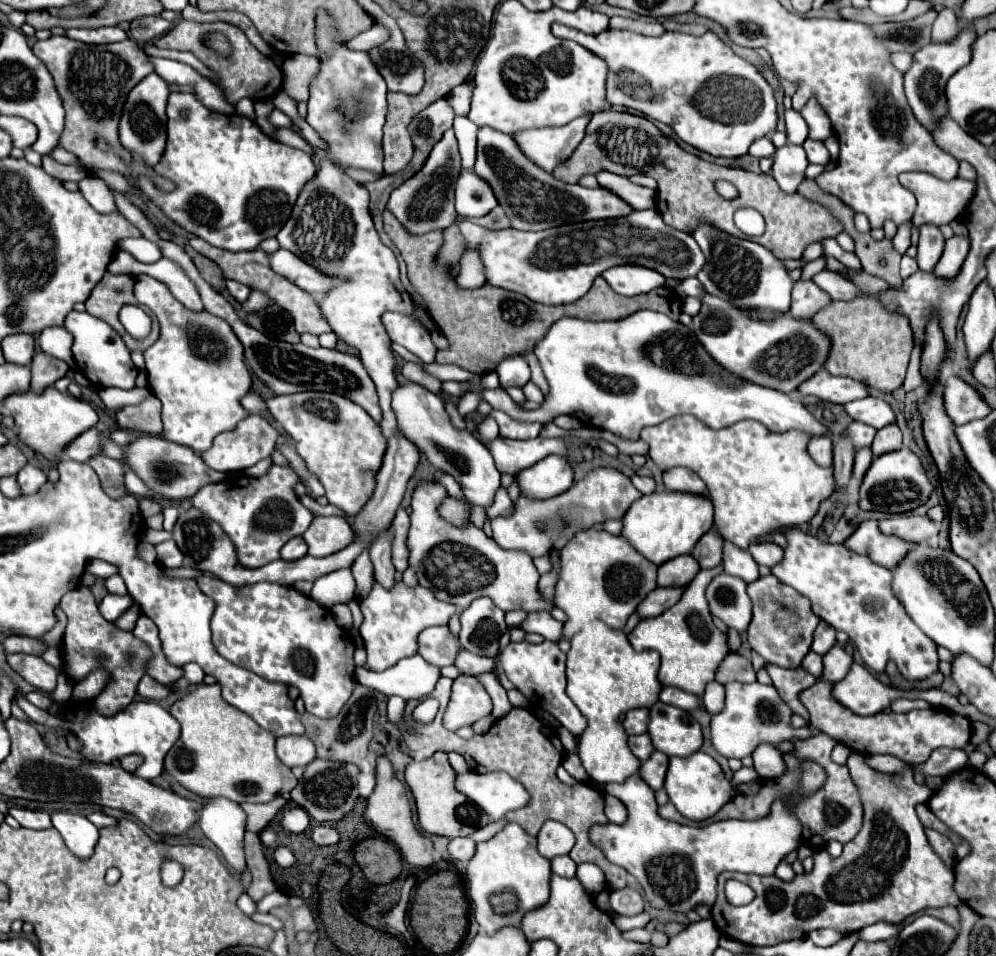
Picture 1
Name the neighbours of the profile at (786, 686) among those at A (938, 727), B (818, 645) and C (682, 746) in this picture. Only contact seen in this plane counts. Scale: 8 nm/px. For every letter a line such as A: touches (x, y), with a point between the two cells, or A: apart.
A: touches (801, 702)
B: apart
C: apart

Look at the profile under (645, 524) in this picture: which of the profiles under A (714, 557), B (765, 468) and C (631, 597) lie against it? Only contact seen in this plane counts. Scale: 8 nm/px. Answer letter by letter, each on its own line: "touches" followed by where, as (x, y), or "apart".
A: touches (698, 540)
B: touches (713, 510)
C: touches (637, 552)

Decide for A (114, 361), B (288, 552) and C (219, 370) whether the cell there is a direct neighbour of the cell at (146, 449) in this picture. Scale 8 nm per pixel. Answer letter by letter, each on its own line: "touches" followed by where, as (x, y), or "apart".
A: apart
B: apart
C: touches (180, 444)

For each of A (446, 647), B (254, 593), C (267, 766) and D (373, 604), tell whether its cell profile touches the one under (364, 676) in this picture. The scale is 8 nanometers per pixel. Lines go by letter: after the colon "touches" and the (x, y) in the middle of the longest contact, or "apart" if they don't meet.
A: touches (426, 661)
B: touches (354, 675)
C: apart
D: touches (389, 666)

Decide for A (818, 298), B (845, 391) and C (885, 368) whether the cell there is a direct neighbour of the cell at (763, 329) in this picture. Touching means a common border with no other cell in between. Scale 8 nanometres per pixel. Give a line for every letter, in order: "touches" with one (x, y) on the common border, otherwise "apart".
A: touches (797, 319)
B: touches (808, 378)
C: touches (828, 340)

